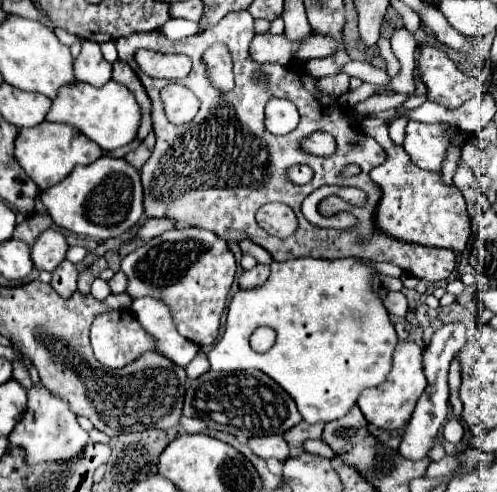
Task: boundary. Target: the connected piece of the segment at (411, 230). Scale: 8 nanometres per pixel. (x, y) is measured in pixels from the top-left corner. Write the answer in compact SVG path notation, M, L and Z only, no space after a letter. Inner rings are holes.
M364 118L364 132L378 140L378 144L386 150L388 158L384 164L373 168L369 175L382 188L382 198L374 212L376 230L420 246L432 248L448 248L452 252L462 252L470 238L470 214L464 204L464 196L458 188L442 182L442 172L430 172L418 168L406 150L394 144L388 136L388 122L380 118Z

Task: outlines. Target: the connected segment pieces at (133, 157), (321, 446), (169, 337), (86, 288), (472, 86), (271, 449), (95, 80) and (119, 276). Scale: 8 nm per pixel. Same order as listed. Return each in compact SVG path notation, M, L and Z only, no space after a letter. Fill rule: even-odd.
M150 132L150 134L142 140L142 144L140 144L134 152L128 152L124 158L126 158L132 166L142 168L142 164L150 158L150 150L152 150L152 146L154 146L154 134Z
M310 440L306 446L304 446L304 450L306 452L310 452L310 454L320 454L320 456L324 456L324 458L336 458L336 452L332 452L322 440Z
M138 298L132 302L130 310L138 318L146 334L154 340L158 354L166 356L168 360L182 368L190 364L200 346L182 338L178 330L174 330L170 310L166 310L162 302L154 302L154 298Z
M82 268L80 270L80 276L78 276L78 292L80 294L88 294L90 292L90 286L94 282L94 274L92 274L92 268Z
M422 44L418 46L418 52L420 56L414 80L426 86L426 100L454 110L480 94L480 82L458 70L442 48Z
M262 436L262 438L250 438L248 446L254 454L260 458L276 458L280 462L286 462L290 458L290 446L284 440L284 436Z
M84 42L80 56L74 60L74 78L92 86L102 86L110 80L112 64L102 58L98 42Z
M116 272L116 274L112 276L112 280L108 280L108 284L110 284L110 292L112 292L112 294L124 292L124 290L126 290L126 274Z

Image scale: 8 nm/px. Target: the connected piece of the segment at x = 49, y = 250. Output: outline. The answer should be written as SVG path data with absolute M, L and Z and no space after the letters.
M46 230L38 236L38 240L32 244L32 262L38 270L52 272L64 258L66 258L66 238L58 230Z

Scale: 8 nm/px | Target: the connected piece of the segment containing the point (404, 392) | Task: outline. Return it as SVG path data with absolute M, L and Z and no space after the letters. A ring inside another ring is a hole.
M398 342L396 350L394 350L394 362L392 362L390 374L386 376L386 380L380 386L366 388L358 398L358 406L364 414L364 418L370 424L374 424L376 428L400 430L410 422L418 398L426 390L426 384L428 382L426 382L426 376L422 370L422 348L416 342Z

